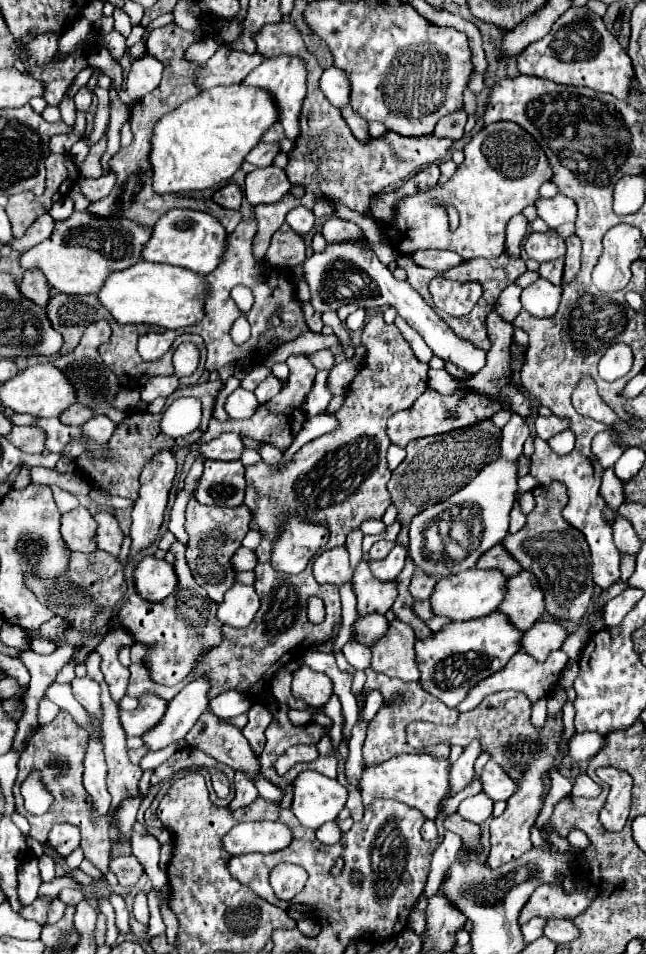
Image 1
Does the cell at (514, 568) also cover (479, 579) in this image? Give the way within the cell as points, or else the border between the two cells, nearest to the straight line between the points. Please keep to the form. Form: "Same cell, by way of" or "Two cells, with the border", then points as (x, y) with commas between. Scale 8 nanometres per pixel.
Two cells, with the border (475, 567), (483, 570), (498, 570), (499, 572), (502, 572), (503, 576), (506, 576), (508, 579)

